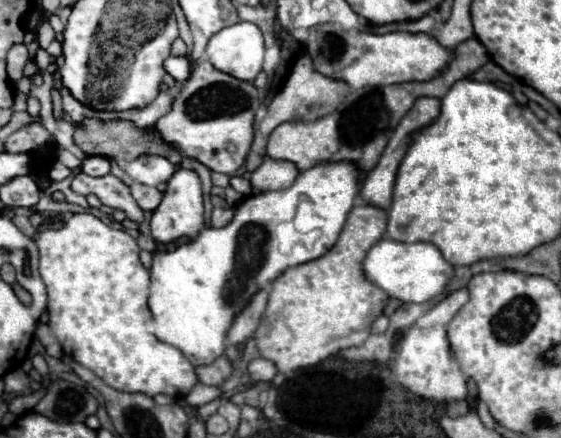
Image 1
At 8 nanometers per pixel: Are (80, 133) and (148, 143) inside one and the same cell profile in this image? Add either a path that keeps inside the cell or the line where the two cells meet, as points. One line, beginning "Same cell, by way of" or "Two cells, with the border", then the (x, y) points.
Same cell, by way of (114, 131)

